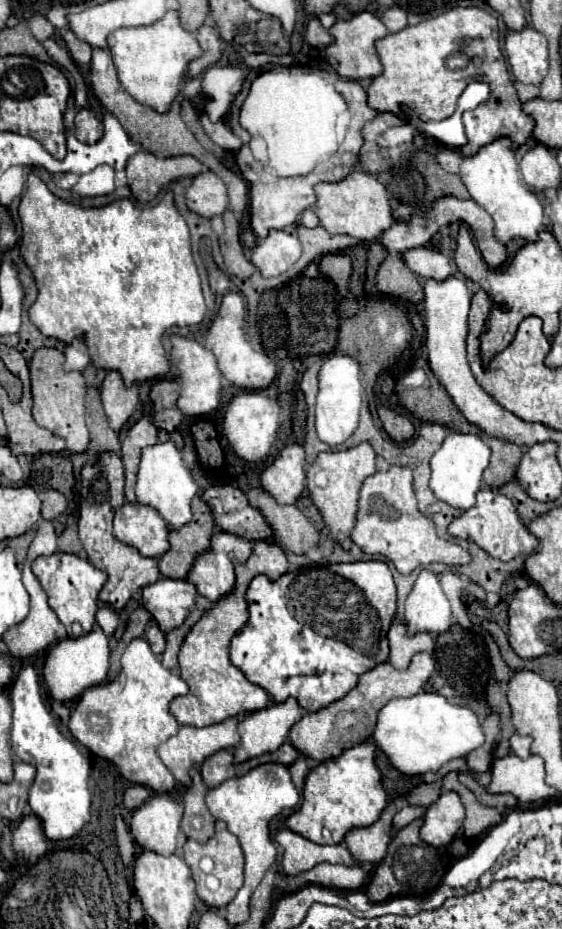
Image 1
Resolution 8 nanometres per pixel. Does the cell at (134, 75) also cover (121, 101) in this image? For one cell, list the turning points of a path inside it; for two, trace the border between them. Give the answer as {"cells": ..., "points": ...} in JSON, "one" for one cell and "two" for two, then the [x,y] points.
{"cells":"two","points":[[112,59],[115,68],[117,68],[119,82],[123,90],[131,98],[139,102],[139,104],[149,108]]}

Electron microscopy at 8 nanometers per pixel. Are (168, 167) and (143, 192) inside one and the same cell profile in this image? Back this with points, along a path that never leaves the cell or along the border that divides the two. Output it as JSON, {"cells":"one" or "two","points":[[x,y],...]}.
{"cells":"one","points":[[149,175]]}

